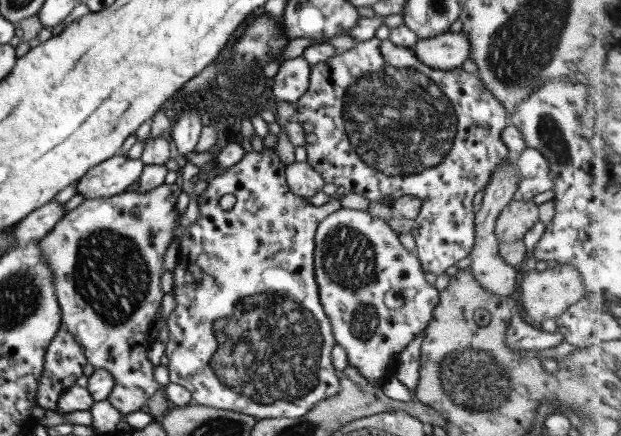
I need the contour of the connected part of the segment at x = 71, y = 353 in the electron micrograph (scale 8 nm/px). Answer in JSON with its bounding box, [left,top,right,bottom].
[36,328,86,410]

